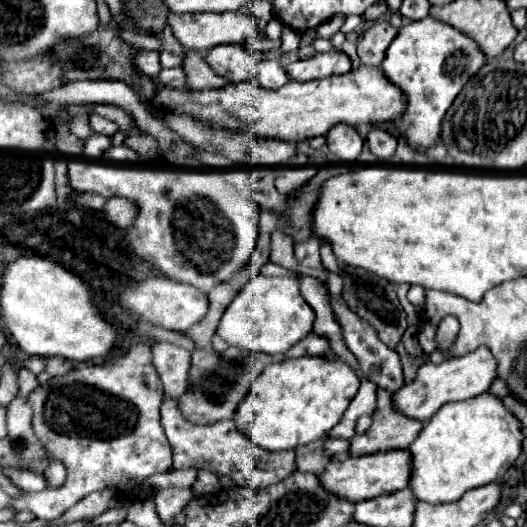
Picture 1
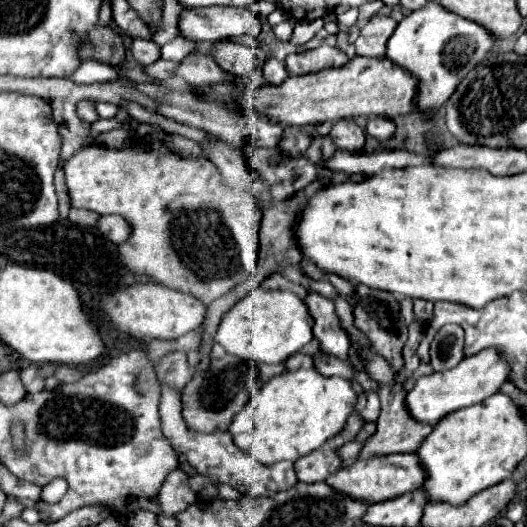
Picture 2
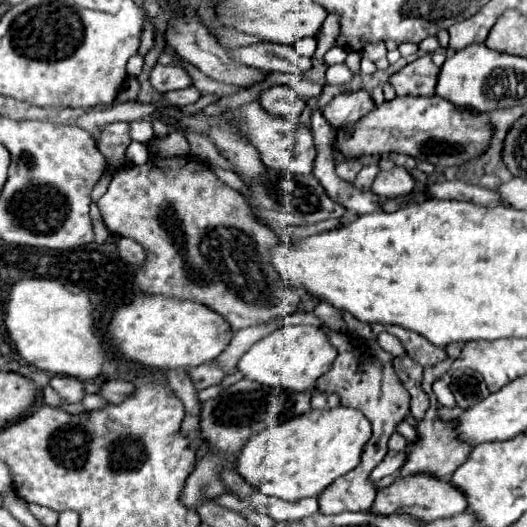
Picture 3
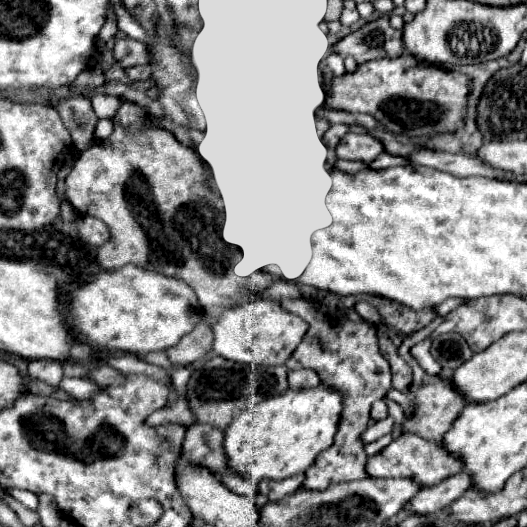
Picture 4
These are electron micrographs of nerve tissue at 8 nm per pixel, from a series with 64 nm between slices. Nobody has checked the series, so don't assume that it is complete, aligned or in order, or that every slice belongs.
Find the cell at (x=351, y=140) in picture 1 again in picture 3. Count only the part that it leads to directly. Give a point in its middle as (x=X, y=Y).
(x=397, y=184)

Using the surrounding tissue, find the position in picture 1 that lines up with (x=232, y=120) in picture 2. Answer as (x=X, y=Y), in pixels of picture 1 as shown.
(x=232, y=133)

